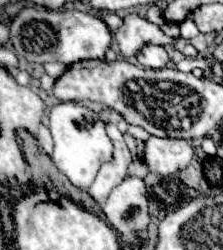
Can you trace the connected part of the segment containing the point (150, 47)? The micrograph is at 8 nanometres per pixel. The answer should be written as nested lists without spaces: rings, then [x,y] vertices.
[[[146,43],[142,49],[138,49],[136,59],[142,67],[150,67],[150,69],[162,69],[168,63],[168,53],[162,45],[154,45],[154,43]]]

